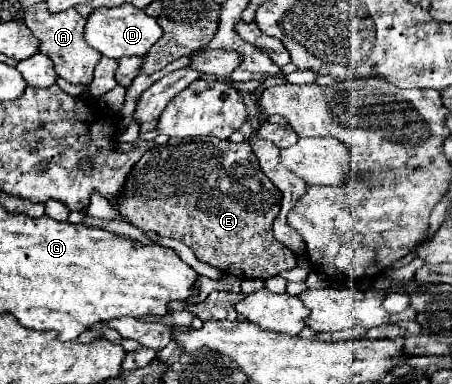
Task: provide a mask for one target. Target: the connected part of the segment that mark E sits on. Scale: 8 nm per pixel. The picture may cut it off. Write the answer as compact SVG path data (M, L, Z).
M170 138L166 144L162 146L156 146L154 150L146 152L142 156L142 160L134 166L134 172L130 174L130 180L126 180L126 188L122 190L122 196L118 200L118 204L114 206L120 216L124 216L128 222L132 222L134 226L138 226L140 230L148 232L156 232L158 236L166 236L166 238L174 238L174 240L180 240L184 242L200 262L206 262L214 268L220 268L224 274L230 274L230 276L238 276L238 278L272 278L272 276L278 276L282 270L290 270L296 266L296 256L284 246L280 244L274 234L272 234L272 222L274 218L278 216L278 210L280 210L280 202L282 200L282 194L278 192L278 188L274 188L274 184L264 176L264 172L258 168L258 160L250 148L248 142L230 142L230 140L218 140L218 138Z

